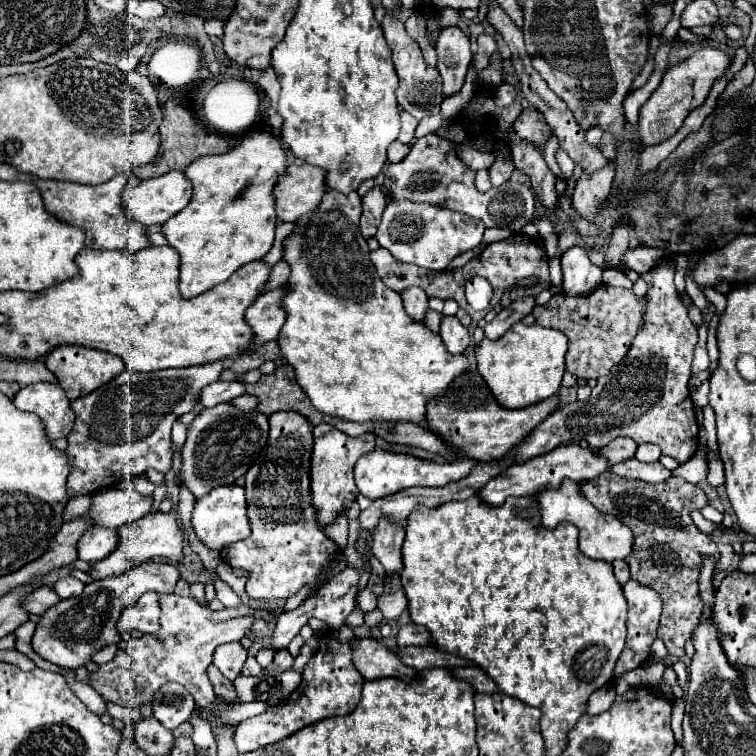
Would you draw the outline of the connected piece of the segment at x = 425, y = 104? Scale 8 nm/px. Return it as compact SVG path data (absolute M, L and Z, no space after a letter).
M394 10L386 12L386 16L382 20L382 28L384 28L386 42L392 48L392 62L394 62L394 68L398 72L398 78L400 78L400 86L396 90L400 108L406 110L406 112L410 112L416 120L422 120L426 116L438 114L440 112L440 102L444 100L442 94L440 94L440 76L438 76L438 70L426 66L420 46L416 44L414 38L408 36L408 32L404 30L404 24L398 18L394 18Z

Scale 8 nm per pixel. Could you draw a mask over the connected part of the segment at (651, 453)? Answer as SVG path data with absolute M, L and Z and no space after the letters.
M640 444L638 452L636 452L636 458L640 462L656 462L660 458L660 450L654 444Z

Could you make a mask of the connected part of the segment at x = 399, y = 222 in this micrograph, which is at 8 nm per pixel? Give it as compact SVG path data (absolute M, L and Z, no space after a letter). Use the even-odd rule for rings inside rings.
M388 200L388 206L384 210L382 222L376 232L376 240L380 242L382 248L388 248L392 256L400 262L416 264L428 270L446 270L448 262L454 256L480 246L484 238L484 230L486 226L482 226L482 220L470 218L460 212L452 212L446 208L432 206L432 204ZM408 224L416 226L414 232L406 232Z

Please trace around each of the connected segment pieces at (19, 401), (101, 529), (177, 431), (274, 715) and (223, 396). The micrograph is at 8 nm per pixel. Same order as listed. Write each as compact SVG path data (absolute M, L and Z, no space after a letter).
M28 384L20 388L14 396L14 406L18 410L38 414L44 420L46 432L52 440L68 436L74 426L74 412L70 408L70 400L58 384Z
M94 526L86 530L82 540L78 542L78 558L96 564L118 548L118 540L120 540L118 530L106 526Z
M180 420L174 422L174 430L172 430L172 442L174 442L174 450L180 450L182 444L186 440L186 434L184 434L184 424Z
M330 630L318 636L318 648L302 672L302 682L284 702L284 708L270 708L268 712L244 720L236 726L234 742L238 752L252 752L262 746L274 744L308 724L314 724L330 716L350 714L358 706L364 678L352 664L352 648L348 644L340 644L338 638L330 634Z
M216 380L210 386L206 386L206 390L202 390L202 394L198 396L200 406L208 406L208 404L220 404L220 402L230 402L232 398L244 394L244 386L236 380L226 382L226 380Z

